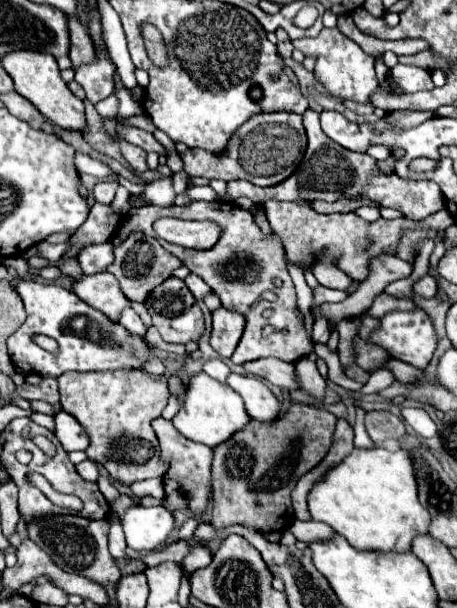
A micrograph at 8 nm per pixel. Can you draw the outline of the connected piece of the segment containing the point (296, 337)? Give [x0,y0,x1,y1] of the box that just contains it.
[113,201,313,365]

